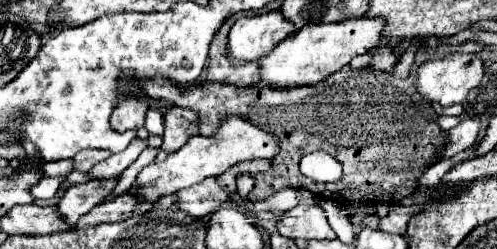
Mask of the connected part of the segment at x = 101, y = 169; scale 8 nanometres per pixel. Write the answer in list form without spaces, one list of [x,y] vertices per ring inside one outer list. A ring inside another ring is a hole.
[[[135,138],[123,152],[113,154],[111,158],[95,164],[95,166],[87,172],[87,176],[89,176],[91,180],[113,180],[113,178],[119,178],[119,176],[125,172],[125,168],[127,168],[131,162],[135,162],[137,156],[139,156],[145,148],[147,148],[147,140]]]

